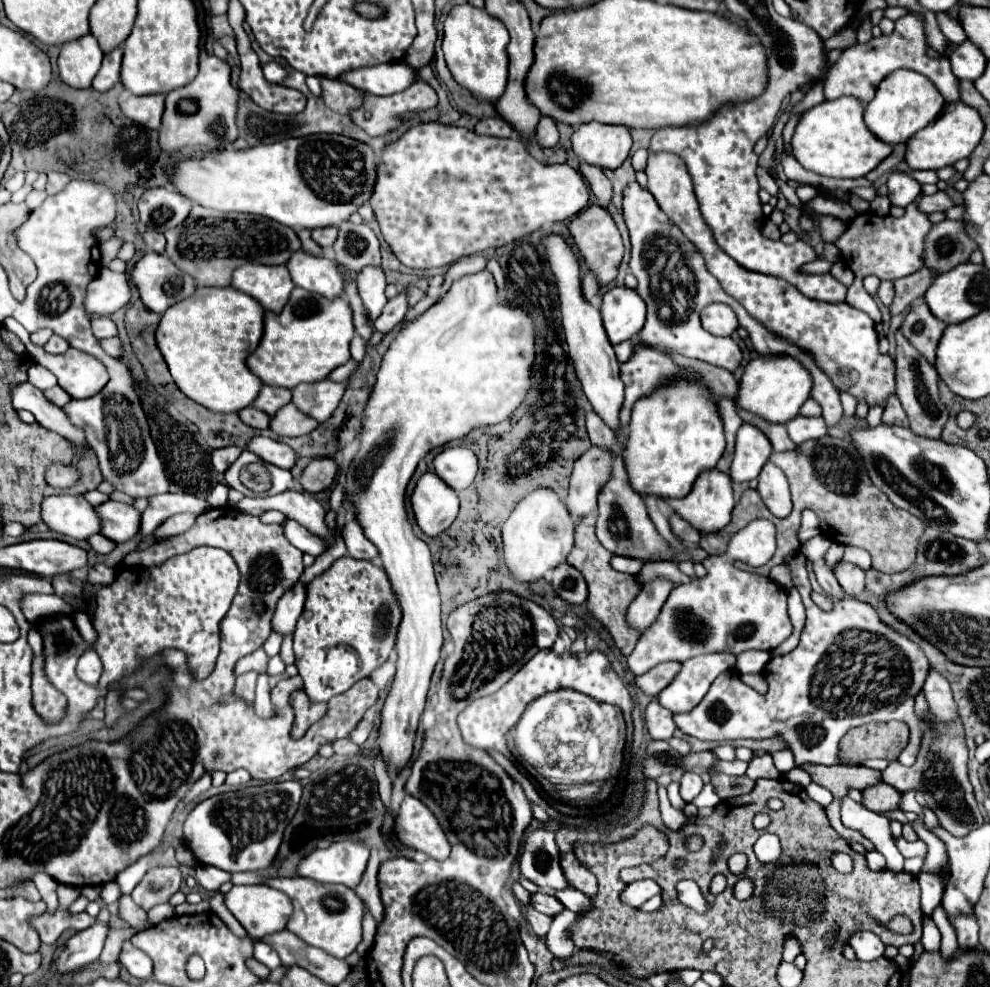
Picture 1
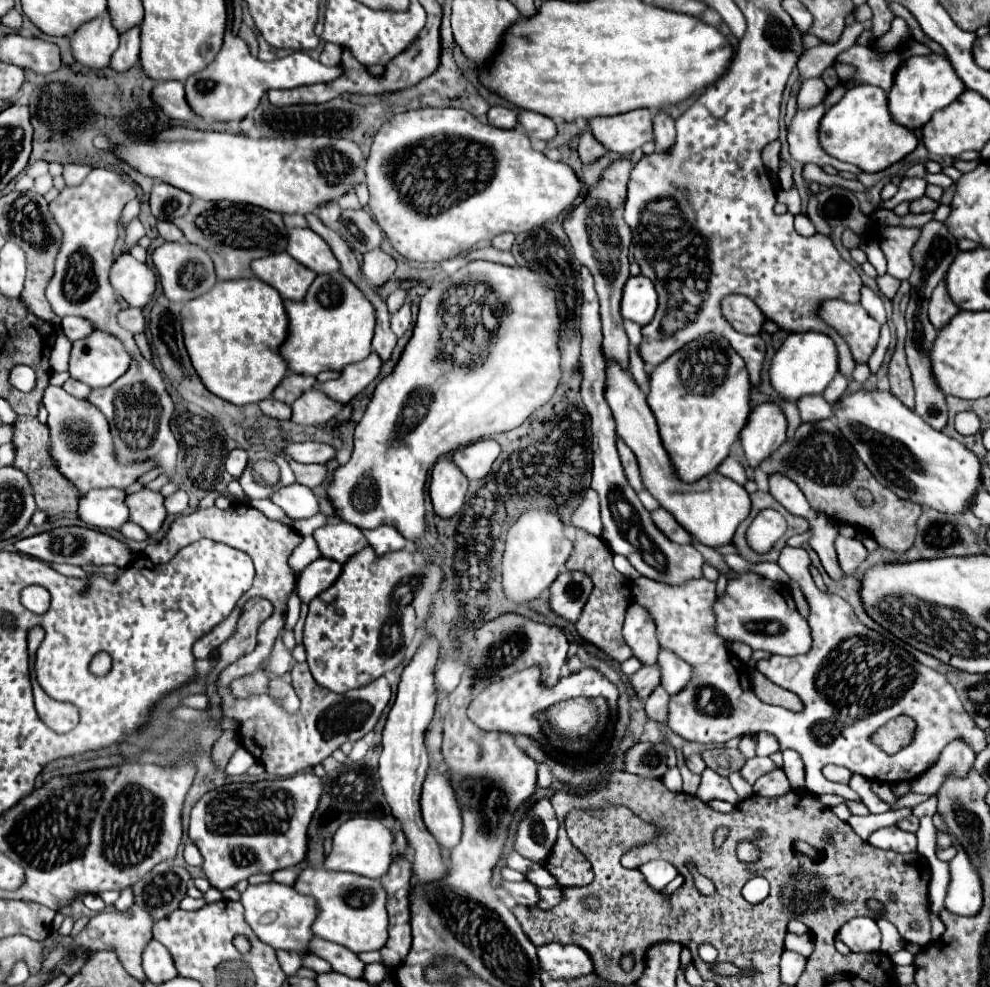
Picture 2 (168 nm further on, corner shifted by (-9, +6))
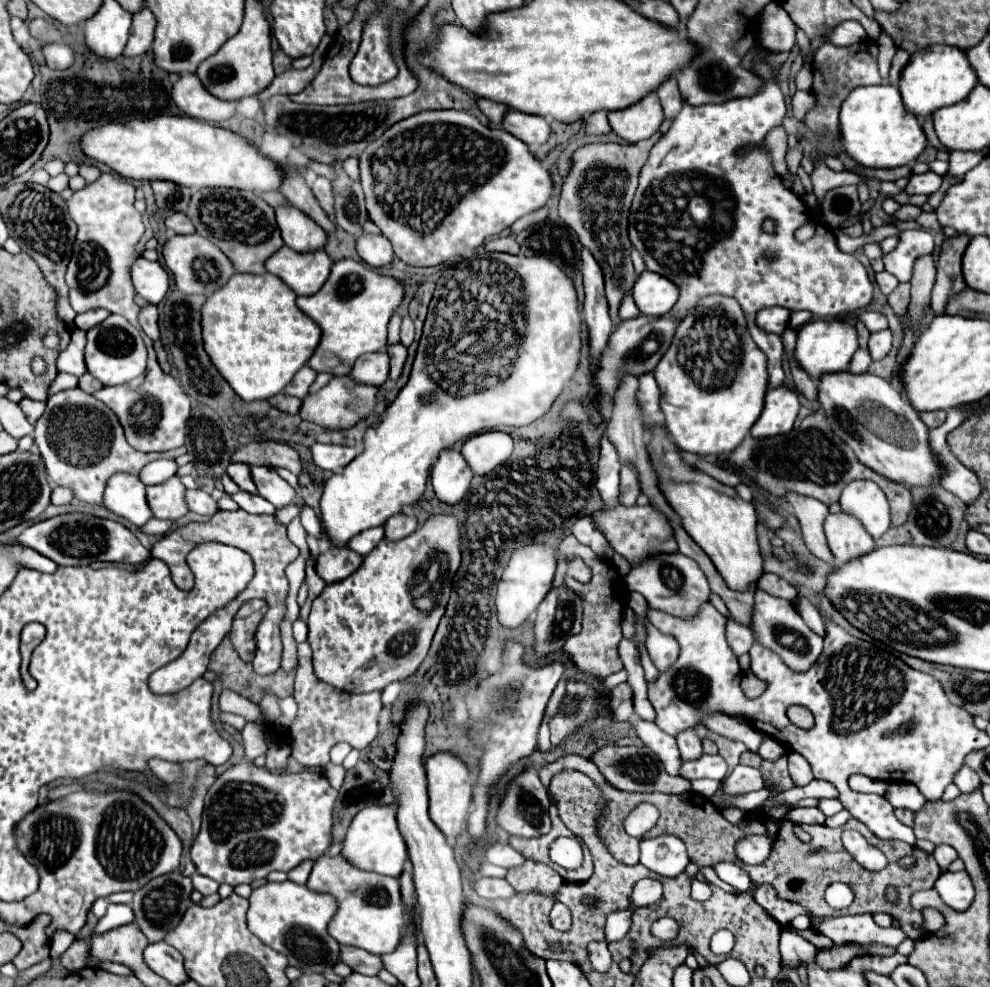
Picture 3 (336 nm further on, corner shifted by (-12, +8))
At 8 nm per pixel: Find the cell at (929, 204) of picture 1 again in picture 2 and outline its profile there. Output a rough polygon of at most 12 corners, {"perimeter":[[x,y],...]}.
{"perimeter":[[923,197],[909,203],[909,213],[931,213],[937,201]]}

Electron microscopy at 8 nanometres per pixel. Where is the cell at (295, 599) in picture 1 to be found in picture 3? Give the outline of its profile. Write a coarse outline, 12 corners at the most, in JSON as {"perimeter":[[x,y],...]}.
{"perimeter":[[346,547],[318,555],[316,573],[326,583],[352,575],[362,557]]}

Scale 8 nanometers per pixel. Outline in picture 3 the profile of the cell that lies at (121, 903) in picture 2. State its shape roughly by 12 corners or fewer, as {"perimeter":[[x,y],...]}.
{"perimeter":[[108,905],[94,933],[132,923],[130,905]]}

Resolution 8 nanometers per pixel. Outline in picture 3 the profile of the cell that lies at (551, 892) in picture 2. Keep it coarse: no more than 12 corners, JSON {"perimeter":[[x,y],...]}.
{"perimeter":[[538,861],[508,869],[516,891],[554,897],[564,879]]}

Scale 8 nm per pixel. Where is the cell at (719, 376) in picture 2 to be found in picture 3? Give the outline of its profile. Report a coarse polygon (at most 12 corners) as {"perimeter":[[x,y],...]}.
{"perimeter":[[702,299],[656,365],[666,431],[718,457],[762,413],[736,299]]}

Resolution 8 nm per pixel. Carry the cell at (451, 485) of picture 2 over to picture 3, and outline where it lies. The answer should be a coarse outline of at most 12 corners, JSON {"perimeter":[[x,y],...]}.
{"perimeter":[[444,449],[432,467],[442,503],[456,505],[472,471],[460,451]]}

